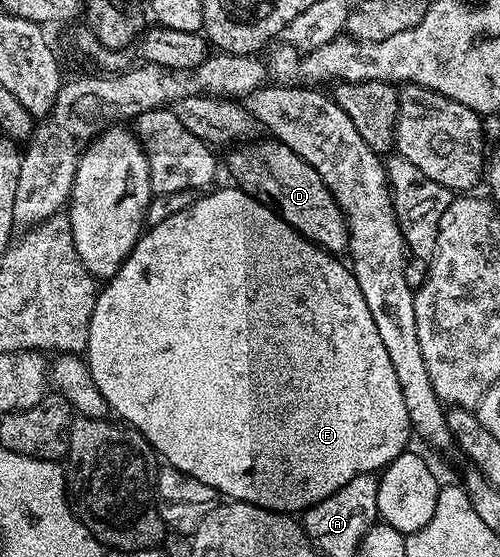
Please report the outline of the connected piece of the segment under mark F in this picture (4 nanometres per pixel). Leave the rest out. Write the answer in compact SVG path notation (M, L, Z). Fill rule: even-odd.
M229 185L229 187L222 188L221 191L216 190L209 190L207 193L193 198L192 204L186 209L182 209L182 213L174 213L174 217L166 217L166 221L158 221L151 224L141 234L140 240L129 253L128 260L120 266L115 277L107 280L99 288L96 304L94 305L94 313L90 317L90 337L88 338L88 350L86 352L88 371L92 375L94 385L100 390L104 400L108 402L109 408L113 412L117 411L121 415L117 416L133 431L138 431L140 436L151 445L153 452L161 460L164 458L167 466L178 469L182 473L202 481L202 485L210 485L217 493L227 497L229 500L258 505L259 507L264 507L267 511L303 513L318 501L330 497L330 493L338 493L338 489L342 489L342 485L346 485L346 481L354 481L354 477L359 475L370 475L379 472L400 454L409 450L408 439L411 440L413 434L410 417L406 413L406 401L402 401L402 385L398 385L398 376L394 374L394 365L390 361L390 356L386 353L386 349L382 346L382 337L378 334L378 329L374 325L374 317L370 317L370 308L366 305L366 297L362 297L362 289L358 289L358 281L354 277L351 266L347 262L339 263L336 260L339 258L335 254L329 253L324 248L317 247L316 244L308 239L302 238L289 223L282 221L282 217L275 215L269 207L262 205L254 197L250 197L246 192L240 190L239 187Z

